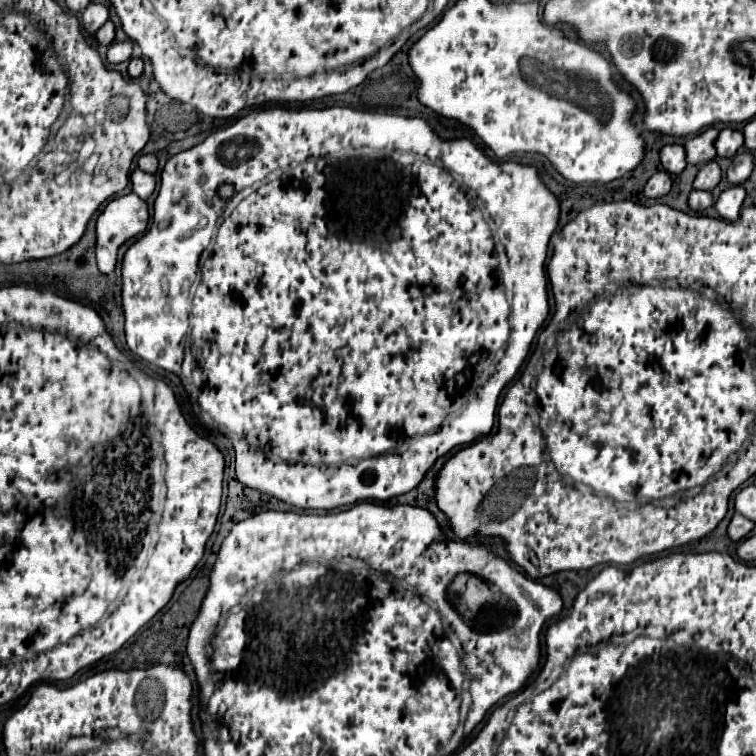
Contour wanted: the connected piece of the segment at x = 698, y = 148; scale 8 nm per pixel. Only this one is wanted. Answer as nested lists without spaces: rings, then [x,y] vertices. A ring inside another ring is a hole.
[[[708,127],[706,131],[702,131],[700,135],[692,137],[686,143],[686,151],[688,151],[688,163],[690,165],[704,165],[708,161],[712,161],[716,157],[716,139],[718,139],[718,129],[716,127]]]

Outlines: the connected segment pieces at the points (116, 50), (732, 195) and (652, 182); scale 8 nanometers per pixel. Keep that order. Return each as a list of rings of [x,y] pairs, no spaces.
[[[122,41],[122,43],[112,43],[108,47],[108,53],[106,53],[106,61],[116,65],[116,63],[124,63],[128,61],[132,55],[132,43],[130,41]]]
[[[736,185],[736,187],[726,189],[726,191],[718,197],[718,201],[716,201],[714,207],[716,207],[716,211],[718,211],[724,219],[728,219],[728,221],[736,221],[736,217],[740,215],[740,207],[742,207],[744,197],[746,197],[744,187]]]
[[[658,171],[648,179],[644,195],[646,197],[664,197],[670,191],[670,187],[672,187],[670,175],[666,171]]]

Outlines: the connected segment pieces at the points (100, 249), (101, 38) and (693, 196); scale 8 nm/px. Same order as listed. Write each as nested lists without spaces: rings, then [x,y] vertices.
[[[128,193],[128,195],[122,195],[122,197],[116,197],[112,199],[104,211],[100,213],[98,217],[98,223],[96,223],[96,257],[98,257],[98,269],[106,275],[114,273],[116,269],[116,259],[118,259],[118,249],[132,237],[140,235],[146,231],[148,227],[148,219],[150,219],[150,213],[148,213],[148,205],[144,199],[140,199],[136,193]]]
[[[108,21],[108,23],[104,23],[104,25],[98,29],[96,39],[98,39],[98,43],[100,43],[100,45],[110,45],[110,43],[114,41],[114,33],[116,33],[114,23],[112,23],[112,21]]]
[[[694,189],[694,191],[690,193],[688,203],[690,203],[690,209],[692,209],[692,211],[702,213],[704,209],[708,209],[708,207],[712,207],[712,205],[714,205],[714,197],[712,197],[712,193],[710,193],[710,191]]]

